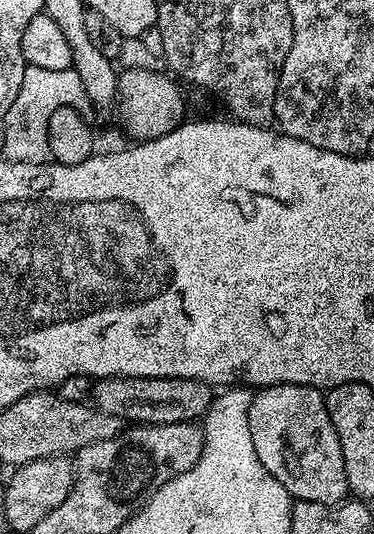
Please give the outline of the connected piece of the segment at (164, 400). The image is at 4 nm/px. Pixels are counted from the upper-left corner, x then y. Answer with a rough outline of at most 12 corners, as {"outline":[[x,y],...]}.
{"outline":[[192,378],[98,379],[93,398],[127,424],[195,422],[212,387]]}

